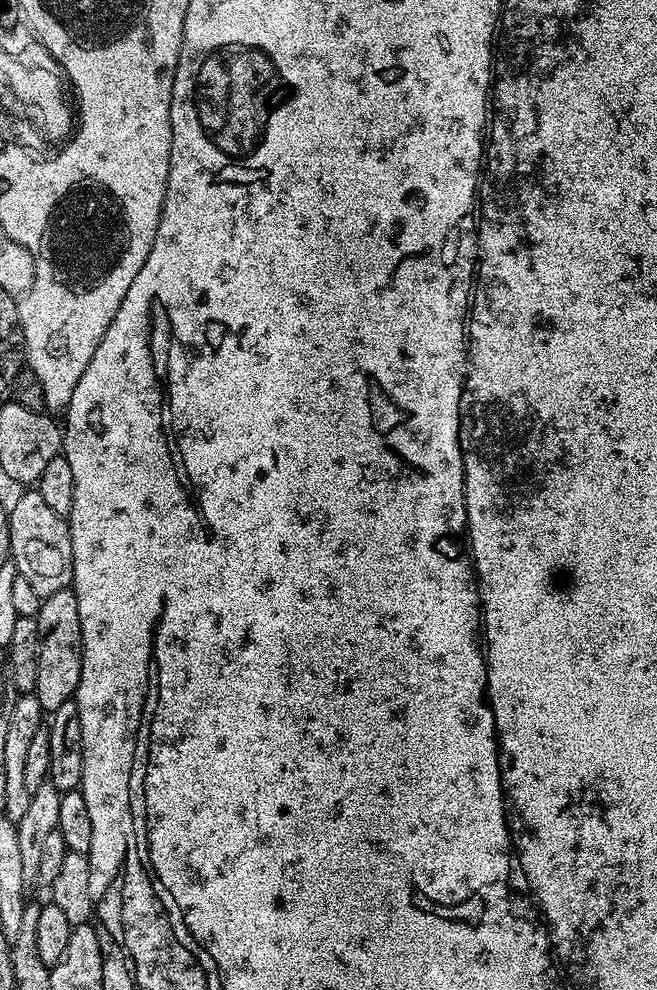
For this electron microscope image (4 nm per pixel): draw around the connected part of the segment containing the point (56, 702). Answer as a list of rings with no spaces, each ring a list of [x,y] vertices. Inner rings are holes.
[[[71,587],[58,590],[43,597],[40,601],[40,613],[36,616],[36,625],[40,635],[38,650],[38,682],[35,695],[40,707],[50,714],[62,706],[62,702],[73,699],[82,678],[82,626],[78,618],[78,598]]]

